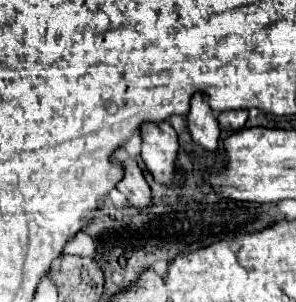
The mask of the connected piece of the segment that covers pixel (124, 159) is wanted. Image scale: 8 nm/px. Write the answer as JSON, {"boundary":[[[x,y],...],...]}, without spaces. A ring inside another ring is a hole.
{"boundary":[[[117,149],[117,161],[125,165],[125,177],[119,181],[117,189],[129,199],[135,209],[147,211],[151,207],[151,189],[143,177],[143,171],[139,169],[137,161],[127,155],[125,149]]]}

